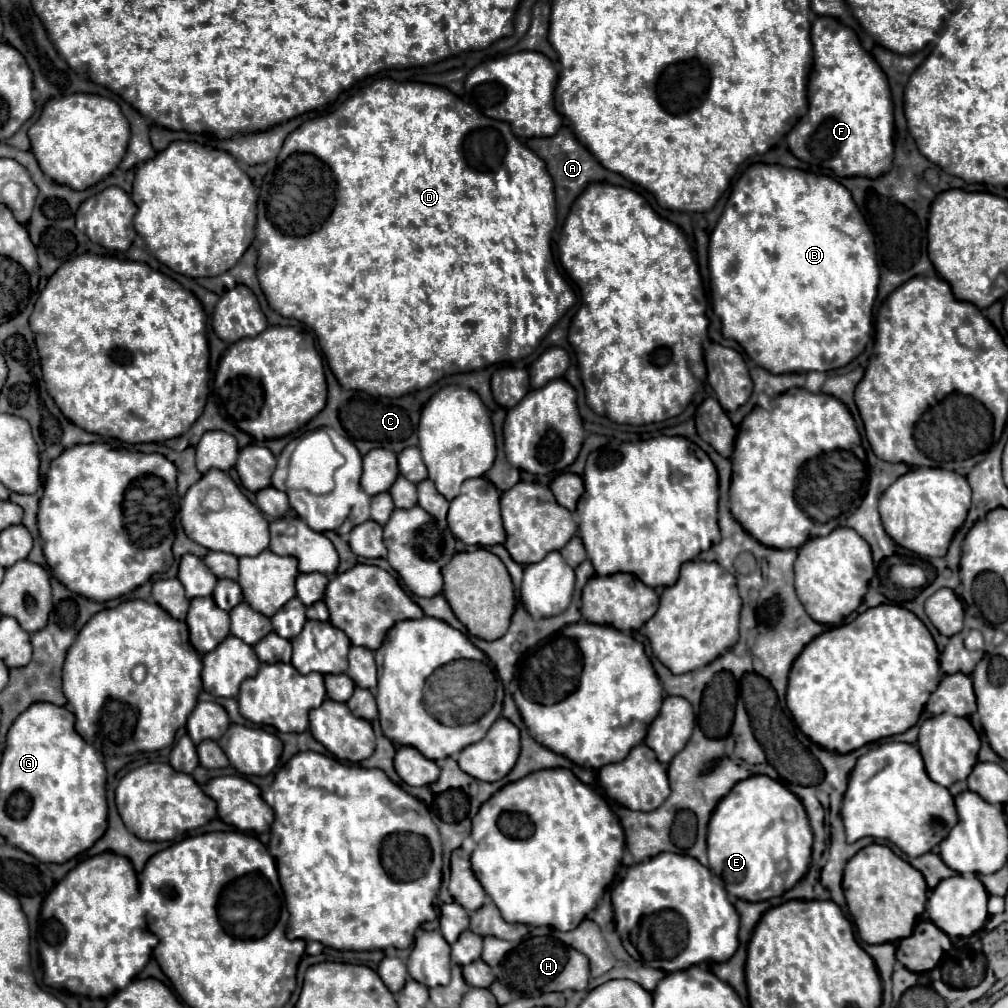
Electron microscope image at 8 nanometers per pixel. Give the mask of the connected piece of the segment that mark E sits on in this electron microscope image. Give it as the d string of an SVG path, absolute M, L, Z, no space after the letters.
M750 776L738 782L726 798L722 798L708 824L708 860L710 870L724 882L724 888L748 902L762 902L782 896L808 870L812 854L812 830L802 802L770 776Z

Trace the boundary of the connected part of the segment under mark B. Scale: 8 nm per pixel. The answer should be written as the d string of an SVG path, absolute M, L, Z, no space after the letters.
M752 164L748 166L742 176L738 178L732 196L728 198L726 210L722 212L708 246L708 262L710 262L710 290L712 290L712 304L714 312L722 322L722 334L726 338L734 338L744 352L764 370L772 374L784 374L784 372L828 372L840 366L846 366L850 360L854 360L872 338L873 331L873 306L876 300L876 290L880 279L879 264L876 258L876 246L874 236L870 234L870 228L866 226L866 220L862 218L862 212L854 204L850 192L834 182L828 176L810 174L798 168L786 168L780 164Z

